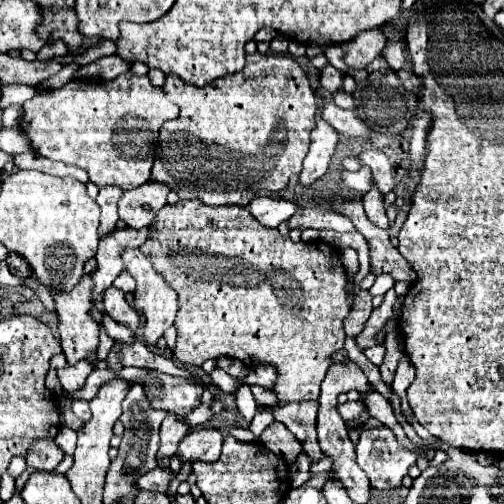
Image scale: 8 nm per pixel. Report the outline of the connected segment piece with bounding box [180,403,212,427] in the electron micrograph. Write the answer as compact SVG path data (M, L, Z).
M202 403L202 405L196 407L194 411L190 411L188 415L180 417L180 421L188 421L188 425L198 427L198 425L206 423L210 417L212 417L212 413L210 413L210 405L208 405L208 403Z

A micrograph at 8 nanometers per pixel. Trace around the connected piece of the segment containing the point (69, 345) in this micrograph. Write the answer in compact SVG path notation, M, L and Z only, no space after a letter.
M84 275L80 279L80 283L70 291L70 293L54 293L54 301L56 301L56 313L60 317L60 341L62 341L62 349L66 355L68 365L76 365L82 359L90 359L92 355L96 355L100 339L98 339L98 323L88 315L88 311L94 307L92 299L90 299L90 291L92 291L92 281L88 275Z

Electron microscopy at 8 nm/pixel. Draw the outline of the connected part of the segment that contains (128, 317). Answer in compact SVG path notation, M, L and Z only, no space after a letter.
M110 285L110 289L104 291L104 311L114 319L114 321L120 321L120 323L126 323L130 325L132 329L138 327L140 323L140 317L136 313L136 309L132 309L126 299L124 299L124 293L120 289L116 289L114 285Z

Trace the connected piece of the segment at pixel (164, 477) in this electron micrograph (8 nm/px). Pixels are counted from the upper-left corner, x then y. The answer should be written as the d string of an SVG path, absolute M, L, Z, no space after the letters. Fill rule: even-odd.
M156 467L156 469L148 471L146 475L142 475L136 483L138 483L140 489L166 493L166 491L168 491L168 485L170 485L172 479L174 479L174 473L170 471L170 467Z

